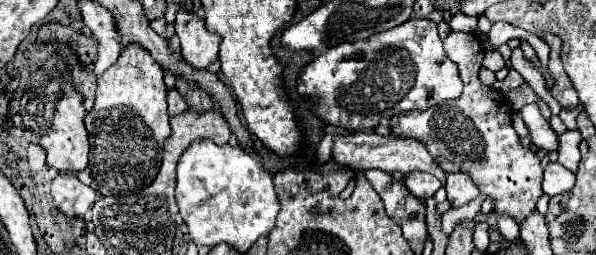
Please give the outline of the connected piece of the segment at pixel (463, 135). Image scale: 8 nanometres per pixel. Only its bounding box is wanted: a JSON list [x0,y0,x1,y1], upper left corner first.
[391,31,543,225]

